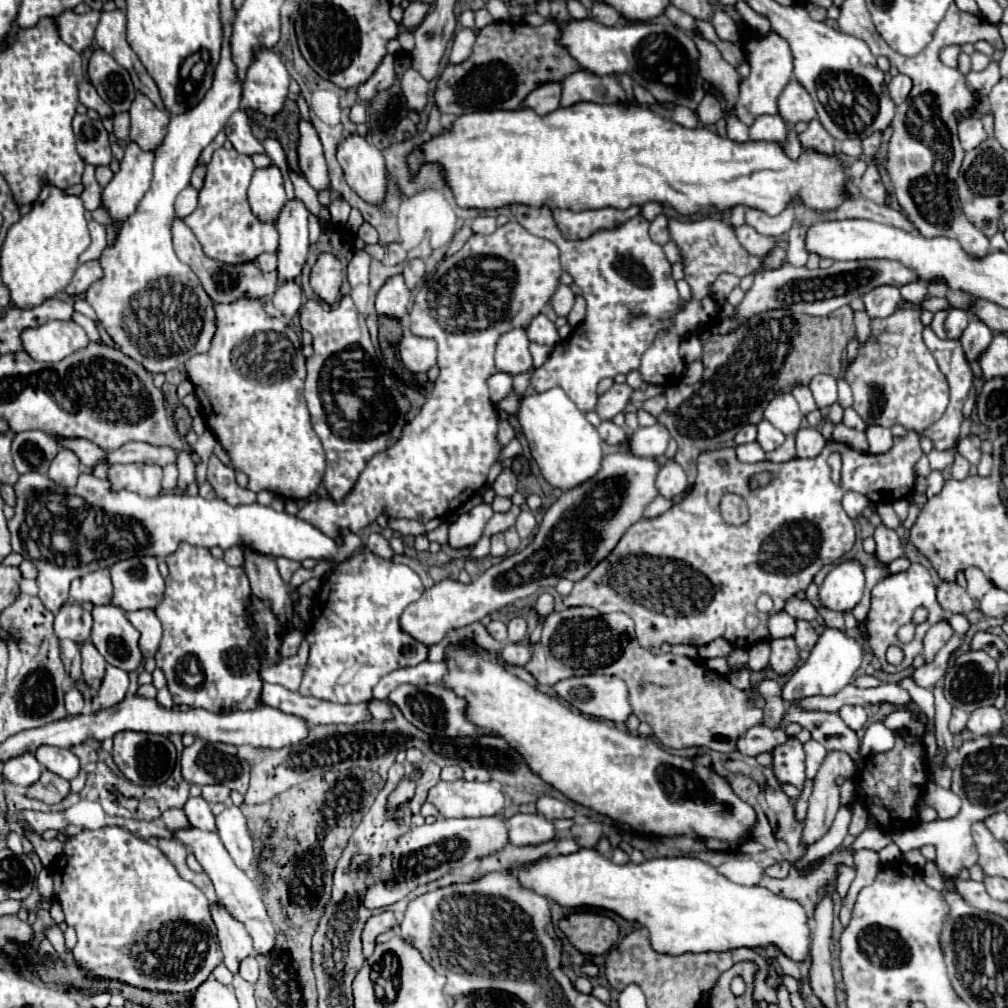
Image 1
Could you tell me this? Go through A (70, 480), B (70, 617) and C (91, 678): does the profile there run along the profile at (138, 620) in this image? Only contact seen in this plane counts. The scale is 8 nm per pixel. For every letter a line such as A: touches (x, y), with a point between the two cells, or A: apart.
A: apart
B: apart
C: apart

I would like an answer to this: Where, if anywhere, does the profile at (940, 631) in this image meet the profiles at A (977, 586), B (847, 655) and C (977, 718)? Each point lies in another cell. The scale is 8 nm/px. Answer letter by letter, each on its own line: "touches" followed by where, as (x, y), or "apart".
A: apart
B: apart
C: apart

